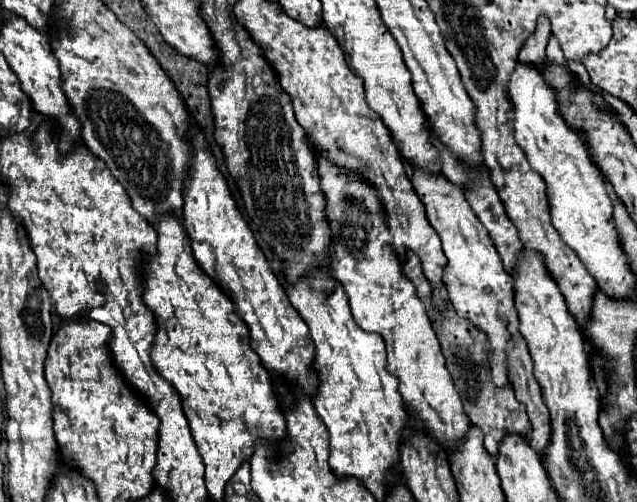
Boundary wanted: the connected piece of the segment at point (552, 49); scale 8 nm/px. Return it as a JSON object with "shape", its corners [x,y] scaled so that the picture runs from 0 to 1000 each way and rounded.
{"shape":[[[862,74],[862,90],[859,90],[859,118],[865,118],[865,122],[878,125],[881,133],[893,137],[890,118],[887,118],[887,110],[884,110],[884,102],[881,102],[881,94],[878,94],[878,86],[874,86],[874,78],[871,78],[871,74]]]}

